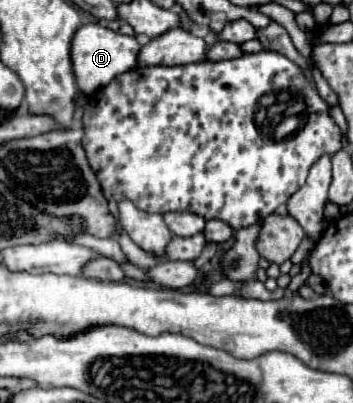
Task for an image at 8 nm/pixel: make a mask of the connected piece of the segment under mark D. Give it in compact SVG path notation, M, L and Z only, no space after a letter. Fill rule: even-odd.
M90 22L80 26L70 44L70 60L72 60L72 70L76 76L76 84L82 92L96 92L110 84L116 76L132 70L138 66L136 58L140 52L140 44L134 36L124 36L120 32L112 32L106 26L100 26L98 22Z

